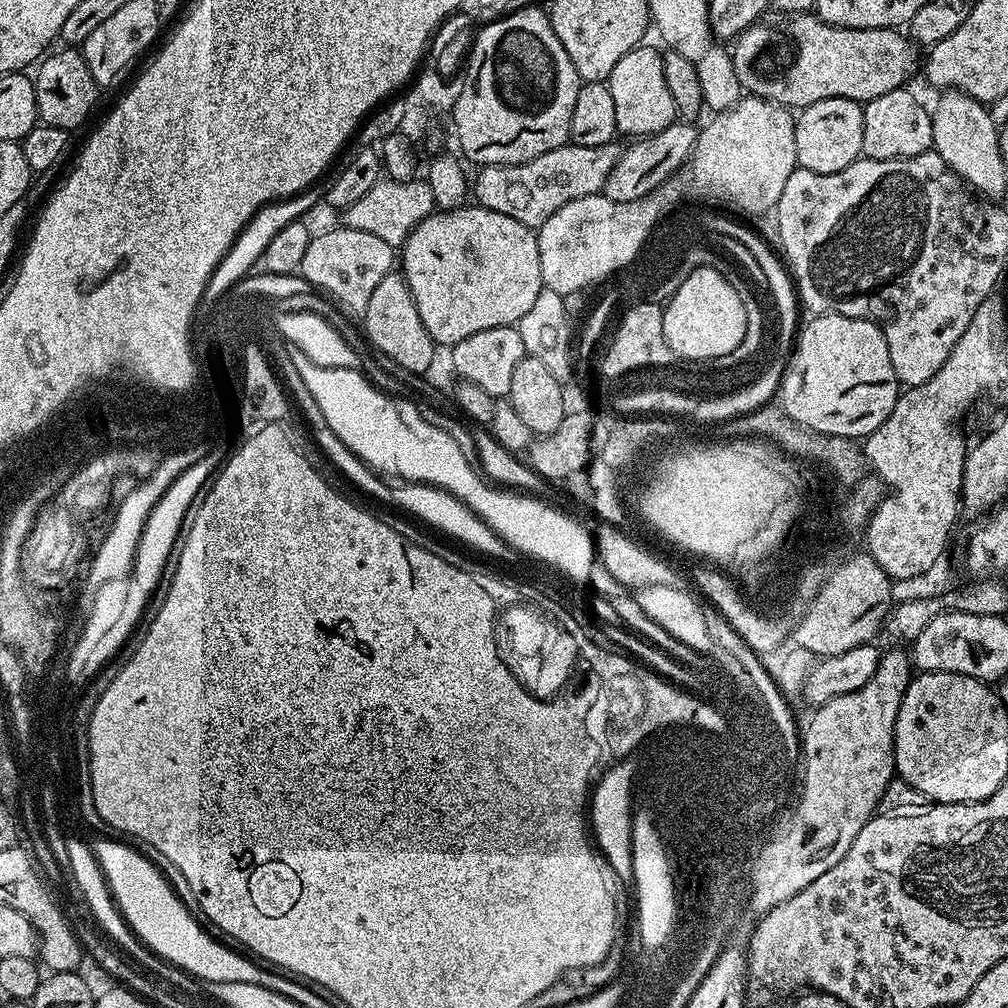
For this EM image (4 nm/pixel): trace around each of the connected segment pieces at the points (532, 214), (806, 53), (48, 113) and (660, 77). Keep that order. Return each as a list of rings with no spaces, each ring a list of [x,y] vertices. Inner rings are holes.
[[[571,142],[564,144],[561,148],[550,150],[546,154],[538,154],[538,158],[530,158],[521,164],[490,164],[479,169],[480,177],[477,178],[476,184],[474,180],[474,192],[476,188],[475,203],[482,208],[489,208],[498,214],[506,214],[506,218],[514,218],[514,222],[522,222],[528,228],[533,230],[539,229],[540,225],[546,222],[546,218],[550,218],[550,214],[554,214],[558,210],[562,210],[562,206],[566,206],[566,202],[574,202],[574,198],[586,198],[587,196],[594,196],[604,191],[604,184],[610,178],[610,170],[614,170],[614,166],[618,162],[622,148],[619,143],[613,142],[610,144],[603,144],[602,146],[578,146]]]
[[[812,12],[784,14],[779,18],[781,20],[765,19],[750,24],[746,31],[735,37],[730,55],[741,89],[781,104],[783,108],[799,110],[814,102],[822,102],[822,98],[850,98],[867,102],[881,94],[890,94],[890,90],[895,88],[905,87],[909,83],[907,80],[918,72],[917,45],[895,28],[839,28],[822,22]]]
[[[64,46],[61,49],[61,52],[53,51],[45,55],[35,69],[36,115],[39,123],[73,130],[72,128],[87,122],[88,115],[96,104],[98,89],[94,76],[90,74],[90,66],[86,66],[84,61],[83,51],[72,46]]]
[[[641,46],[630,50],[630,54],[626,54],[622,59],[618,61],[618,66],[614,66],[614,70],[608,75],[607,81],[608,89],[610,90],[610,95],[614,97],[614,118],[616,119],[616,131],[617,133],[623,134],[624,132],[628,138],[643,138],[646,136],[652,136],[656,132],[661,132],[666,130],[666,126],[670,126],[677,119],[678,113],[676,107],[674,106],[674,97],[670,95],[670,89],[666,86],[666,74],[664,73],[664,58],[663,55],[658,51],[655,52],[652,48],[647,48],[647,46]]]

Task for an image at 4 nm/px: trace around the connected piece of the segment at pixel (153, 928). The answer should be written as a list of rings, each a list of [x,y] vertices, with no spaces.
[[[96,838],[90,847],[108,881],[108,888],[116,907],[130,927],[161,960],[183,969],[188,976],[197,980],[208,980],[209,985],[218,982],[246,982],[262,986],[282,998],[290,1000],[288,992],[280,988],[282,978],[267,973],[247,955],[239,956],[235,947],[227,948],[215,935],[205,930],[199,919],[188,911],[172,885],[164,879],[163,873],[135,848],[129,848],[119,839]]]

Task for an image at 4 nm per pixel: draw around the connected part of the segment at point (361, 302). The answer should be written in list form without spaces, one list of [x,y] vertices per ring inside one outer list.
[[[335,226],[328,234],[312,237],[310,247],[302,258],[299,275],[319,290],[329,300],[335,302],[340,311],[353,318],[366,314],[370,294],[374,294],[378,282],[393,271],[392,248],[382,236],[366,233],[365,230]]]

